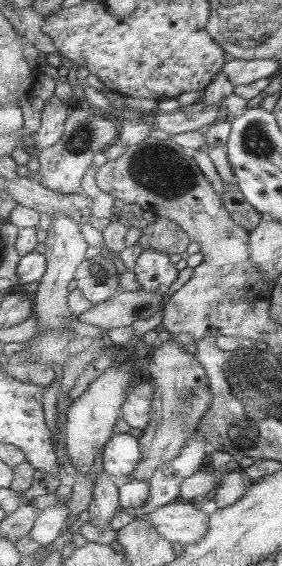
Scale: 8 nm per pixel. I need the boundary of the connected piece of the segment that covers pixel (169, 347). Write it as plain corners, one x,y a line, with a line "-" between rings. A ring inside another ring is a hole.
175,336
154,348
148,371
155,386
155,399
151,423
138,438
143,455
132,474
123,477
119,483
135,479
148,481
163,463
177,459
214,403
208,372
196,355
186,351
185,345

